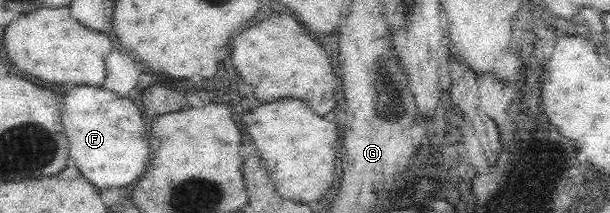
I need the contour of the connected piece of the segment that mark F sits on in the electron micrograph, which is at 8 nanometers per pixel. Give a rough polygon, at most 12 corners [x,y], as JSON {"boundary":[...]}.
{"boundary":[[98,86],[62,99],[68,157],[96,187],[150,159],[140,109]]}

